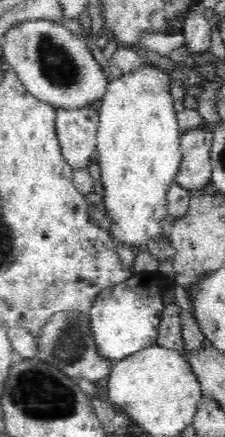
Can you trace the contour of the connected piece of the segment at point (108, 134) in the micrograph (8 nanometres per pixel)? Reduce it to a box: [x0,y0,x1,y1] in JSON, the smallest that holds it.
[96,65,182,250]

